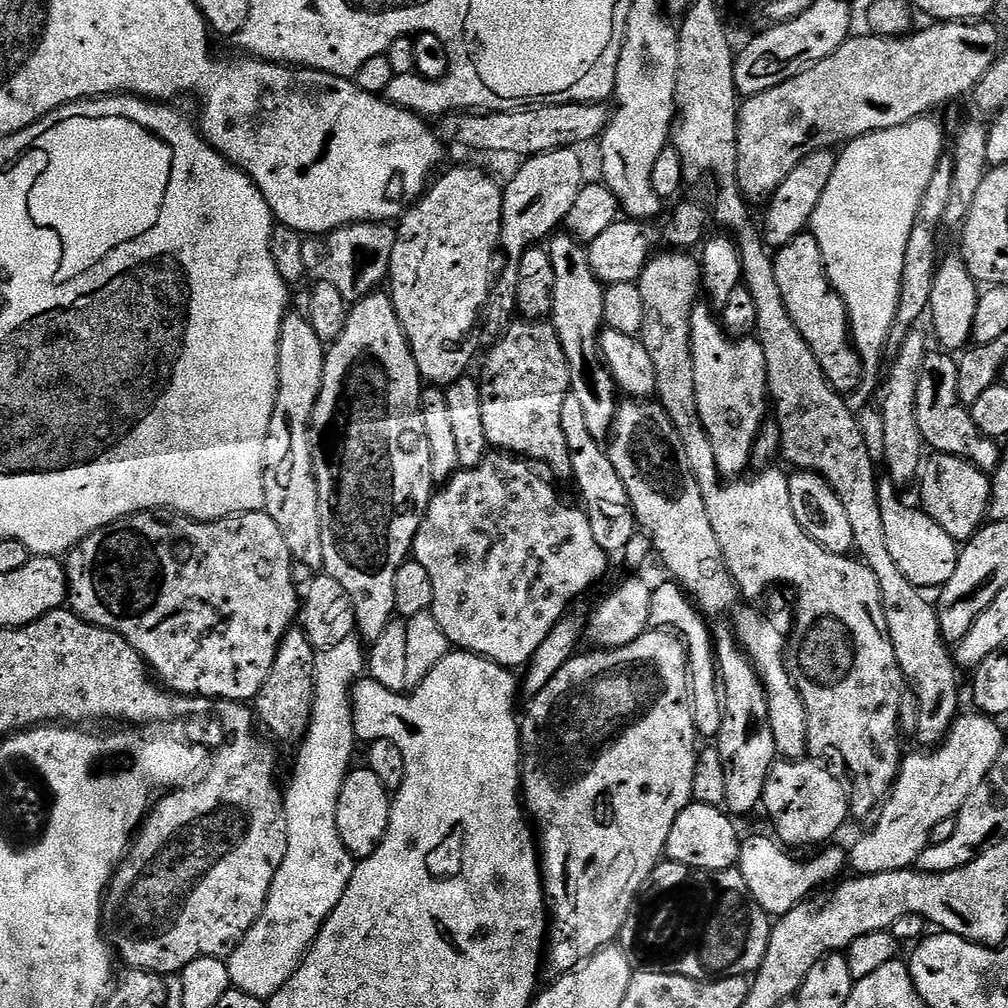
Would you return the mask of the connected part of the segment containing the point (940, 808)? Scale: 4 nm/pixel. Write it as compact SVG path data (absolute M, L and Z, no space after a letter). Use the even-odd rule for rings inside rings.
M979 710L971 711L965 711L956 717L952 729L939 748L931 749L931 751L916 750L913 756L905 755L901 759L900 773L896 776L896 783L888 793L887 800L884 801L875 817L876 825L853 846L852 852L850 848L850 868L852 864L853 873L870 876L912 868L918 854L922 854L925 848L929 847L934 826L938 826L938 822L942 822L942 818L955 816L966 802L966 798L970 798L970 794L974 790L978 790L978 786L982 786L986 774L990 774L990 770L1006 742L1006 736L1004 736L1003 730L996 725L999 723L993 717L985 716Z

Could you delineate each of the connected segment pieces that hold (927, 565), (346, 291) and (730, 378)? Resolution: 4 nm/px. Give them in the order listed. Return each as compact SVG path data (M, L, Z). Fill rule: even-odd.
M884 478L879 481L880 505L882 506L882 526L886 529L886 547L890 550L890 555L894 558L894 563L898 565L898 570L906 574L906 578L915 588L921 590L939 590L954 574L957 553L947 552L938 545L924 544L924 524L926 517L919 507L911 508L908 504L900 501L897 489L891 480Z
M369 222L367 224L347 224L327 233L328 240L328 272L327 279L331 280L342 298L355 302L366 298L381 287L380 284L389 279L390 258L394 254L396 228L388 222Z
M697 306L692 310L692 357L694 358L694 390L698 394L698 414L702 426L706 430L706 434L710 438L710 446L714 446L714 462L716 469L720 472L721 477L725 481L731 482L745 475L744 471L749 471L752 462L752 447L758 437L760 430L765 423L764 411L769 411L770 397L768 394L768 371L766 370L766 354L759 341L755 338L733 338L724 331L721 321L718 319L717 313L708 306Z

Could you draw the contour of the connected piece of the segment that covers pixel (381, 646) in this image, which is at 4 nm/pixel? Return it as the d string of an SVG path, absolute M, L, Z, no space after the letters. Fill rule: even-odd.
M430 610L407 617L406 623L403 619L393 618L382 638L373 641L370 648L371 679L386 686L386 690L403 693L419 688L430 670L434 670L434 666L438 666L438 662L442 662L442 658L446 658L450 651L446 634L442 634L442 626L438 626L438 618L434 618Z

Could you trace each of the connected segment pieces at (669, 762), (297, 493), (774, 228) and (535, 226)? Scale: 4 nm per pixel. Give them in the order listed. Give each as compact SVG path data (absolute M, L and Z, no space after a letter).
M649 630L634 642L621 648L591 650L583 656L577 654L546 682L538 695L531 697L528 713L522 716L522 803L527 815L534 821L538 833L538 851L542 857L542 875L547 903L550 905L550 939L546 944L546 964L556 974L572 972L579 964L589 960L595 952L609 947L619 937L622 926L630 919L628 912L636 895L647 885L650 874L665 855L664 847L670 838L670 826L682 810L693 803L694 770L698 747L698 733L692 709L692 682L688 678L688 649L683 639L668 630Z
M289 311L284 317L280 331L278 346L278 394L274 402L274 414L270 418L270 430L266 434L266 454L264 455L264 499L263 511L278 522L278 527L286 538L286 546L290 546L293 561L299 566L310 566L313 570L324 567L322 558L322 514L318 506L318 482L314 474L312 461L312 415L318 402L318 394L322 390L322 370L326 346L314 334L314 326L307 315Z
M825 150L802 158L802 162L798 162L798 166L786 174L786 182L782 182L782 186L772 193L767 201L768 213L764 216L764 224L762 220L762 235L769 249L779 250L811 225L814 210L818 210L818 198L822 198L834 175L836 157L835 151Z
M559 148L546 154L527 157L521 163L524 165L513 174L512 181L503 185L500 248L503 255L505 252L512 262L518 262L526 250L547 241L559 229L556 227L559 224L561 227L567 221L570 210L586 183L584 164L578 153L576 148Z

